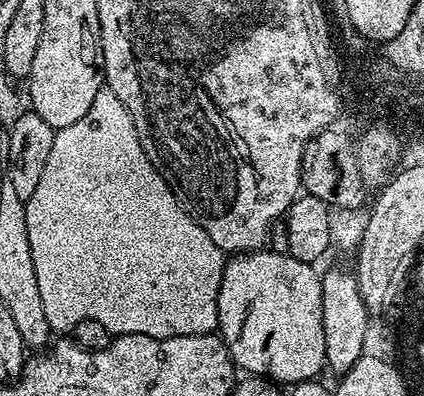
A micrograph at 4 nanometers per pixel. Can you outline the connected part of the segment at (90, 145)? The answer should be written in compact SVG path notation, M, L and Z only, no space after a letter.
M104 86L93 98L89 110L82 115L73 126L65 126L56 131L53 138L53 150L49 150L49 158L45 161L45 171L41 174L41 182L37 182L37 190L25 202L25 223L29 226L29 250L33 250L33 271L37 273L37 287L41 293L41 303L45 310L45 318L49 322L52 333L74 333L77 322L85 318L93 318L93 322L101 322L112 337L125 334L145 334L149 338L164 340L174 336L210 336L218 329L217 294L221 290L221 278L225 254L215 245L213 238L205 234L191 213L179 203L173 190L161 178L161 174L149 162L141 142L137 138L137 126L133 126L133 118L129 118L129 110L125 110L121 98L113 94L113 90Z

